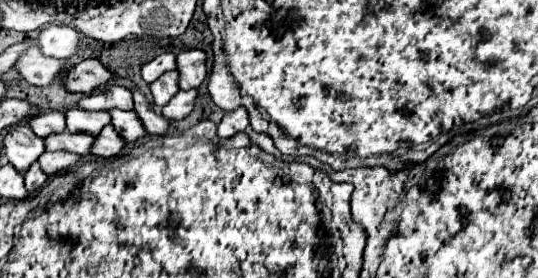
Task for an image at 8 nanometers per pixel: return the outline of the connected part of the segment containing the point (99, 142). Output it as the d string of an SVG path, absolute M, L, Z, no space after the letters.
M111 125L103 127L99 131L99 135L95 137L93 141L93 147L91 147L91 155L97 155L97 157L113 157L117 155L121 149L125 147L125 141L113 131Z

